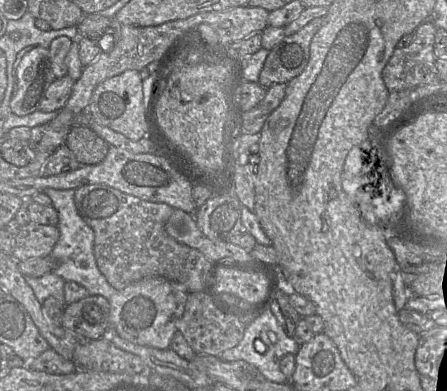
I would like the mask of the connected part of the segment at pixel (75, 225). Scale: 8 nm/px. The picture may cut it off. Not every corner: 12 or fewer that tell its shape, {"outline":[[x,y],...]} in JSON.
{"outline":[[48,188],[60,236],[54,271],[24,276],[36,299],[65,303],[64,284],[111,298],[99,271],[94,231],[74,202],[75,189]]}

